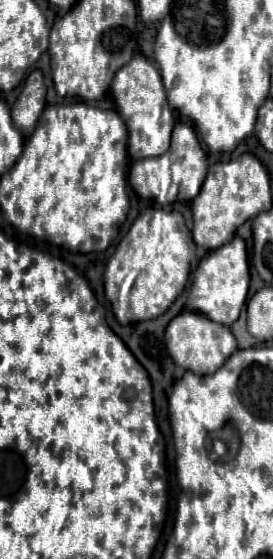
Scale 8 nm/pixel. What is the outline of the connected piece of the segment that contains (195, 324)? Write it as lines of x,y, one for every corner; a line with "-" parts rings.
182,311
178,317
174,317
166,327
164,341
166,341
166,349
170,357
174,359
174,363
196,375
214,373
236,351
236,339
230,327
214,323
196,311

